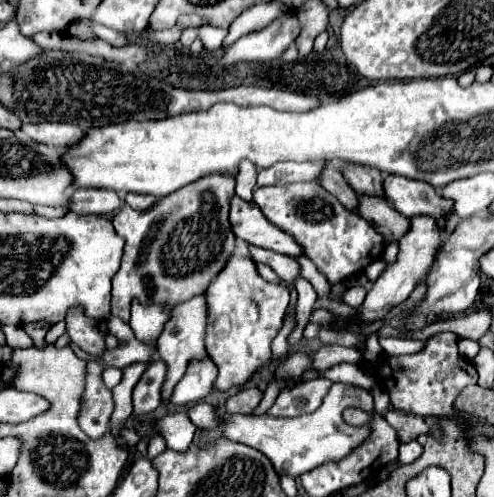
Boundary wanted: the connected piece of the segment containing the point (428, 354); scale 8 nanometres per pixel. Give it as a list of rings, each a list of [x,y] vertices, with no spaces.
[[[439,333],[427,341],[427,347],[415,355],[391,357],[377,369],[377,379],[385,381],[395,409],[421,417],[457,417],[455,399],[467,384],[478,381],[475,367],[457,353],[459,337],[455,333]]]

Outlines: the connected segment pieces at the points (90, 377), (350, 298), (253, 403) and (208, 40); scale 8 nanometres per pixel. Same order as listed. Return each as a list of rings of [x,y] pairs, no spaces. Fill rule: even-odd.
[[[87,359],[87,375],[85,375],[85,391],[81,395],[81,411],[79,411],[79,427],[91,437],[101,439],[109,431],[109,417],[113,413],[113,397],[111,389],[105,387],[101,375],[107,369],[105,363],[95,359]]]
[[[349,287],[349,289],[343,291],[341,301],[343,301],[345,305],[349,305],[349,307],[359,307],[359,305],[363,303],[365,295],[367,295],[367,289],[365,289],[365,287]]]
[[[241,389],[239,393],[235,393],[233,397],[229,397],[225,401],[225,411],[229,411],[229,413],[249,413],[259,405],[261,397],[263,397],[263,393],[259,389]]]
[[[201,27],[199,29],[199,39],[203,41],[203,49],[207,49],[207,51],[219,49],[225,35],[227,35],[227,31],[219,29],[219,27]]]

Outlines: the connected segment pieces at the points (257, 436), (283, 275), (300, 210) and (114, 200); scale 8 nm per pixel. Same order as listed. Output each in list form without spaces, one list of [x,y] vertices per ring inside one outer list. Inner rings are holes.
[[[333,383],[333,387],[329,389],[329,393],[323,399],[323,405],[317,411],[313,411],[309,415],[293,417],[293,419],[267,417],[267,415],[251,417],[251,415],[229,415],[229,413],[225,413],[221,417],[221,423],[219,423],[217,415],[215,415],[215,407],[205,403],[205,401],[195,403],[187,411],[187,415],[201,429],[223,425],[223,435],[227,439],[243,443],[243,445],[249,445],[249,447],[261,451],[263,455],[267,455],[279,475],[299,477],[299,475],[311,471],[313,467],[321,467],[323,463],[347,457],[349,451],[353,451],[353,447],[359,447],[369,437],[369,433],[371,433],[369,429],[353,427],[353,425],[347,425],[343,421],[341,413],[343,413],[345,407],[361,407],[367,413],[375,411],[373,397],[371,397],[369,391],[365,391],[361,387],[355,387],[355,385]]]
[[[249,245],[249,255],[253,261],[261,261],[265,265],[269,265],[279,279],[283,279],[290,290],[290,302],[286,313],[293,313],[297,302],[297,291],[295,289],[295,279],[301,271],[301,265],[295,257],[289,257],[289,255],[281,255],[281,253],[275,253],[275,251],[269,251],[269,249],[259,249],[255,245]]]
[[[289,183],[289,185],[271,185],[271,187],[257,187],[253,191],[253,201],[265,211],[265,217],[271,223],[277,223],[277,227],[289,231],[301,247],[305,247],[305,255],[317,265],[317,269],[329,279],[329,283],[341,283],[343,279],[361,273],[369,263],[381,257],[381,251],[385,247],[381,235],[367,223],[361,215],[347,211],[329,191],[325,191],[319,183]]]
[[[79,187],[71,193],[75,213],[95,213],[105,215],[117,211],[121,207],[121,199],[113,189],[97,189],[97,187]]]

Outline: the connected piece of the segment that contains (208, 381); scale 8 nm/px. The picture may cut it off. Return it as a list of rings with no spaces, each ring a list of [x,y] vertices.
[[[205,357],[205,361],[201,363],[193,363],[193,367],[189,367],[185,377],[177,383],[171,403],[185,405],[189,401],[205,399],[213,389],[215,377],[217,377],[217,367],[213,367],[213,361],[209,357]]]

